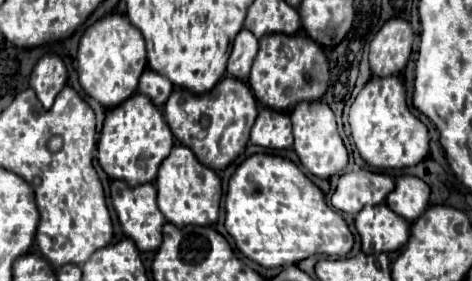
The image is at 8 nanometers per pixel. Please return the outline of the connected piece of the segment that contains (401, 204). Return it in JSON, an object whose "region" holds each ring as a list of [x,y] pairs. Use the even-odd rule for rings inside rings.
{"region":[[[404,174],[396,178],[396,188],[388,194],[386,204],[408,222],[414,222],[426,210],[428,196],[430,188],[422,178]]]}

